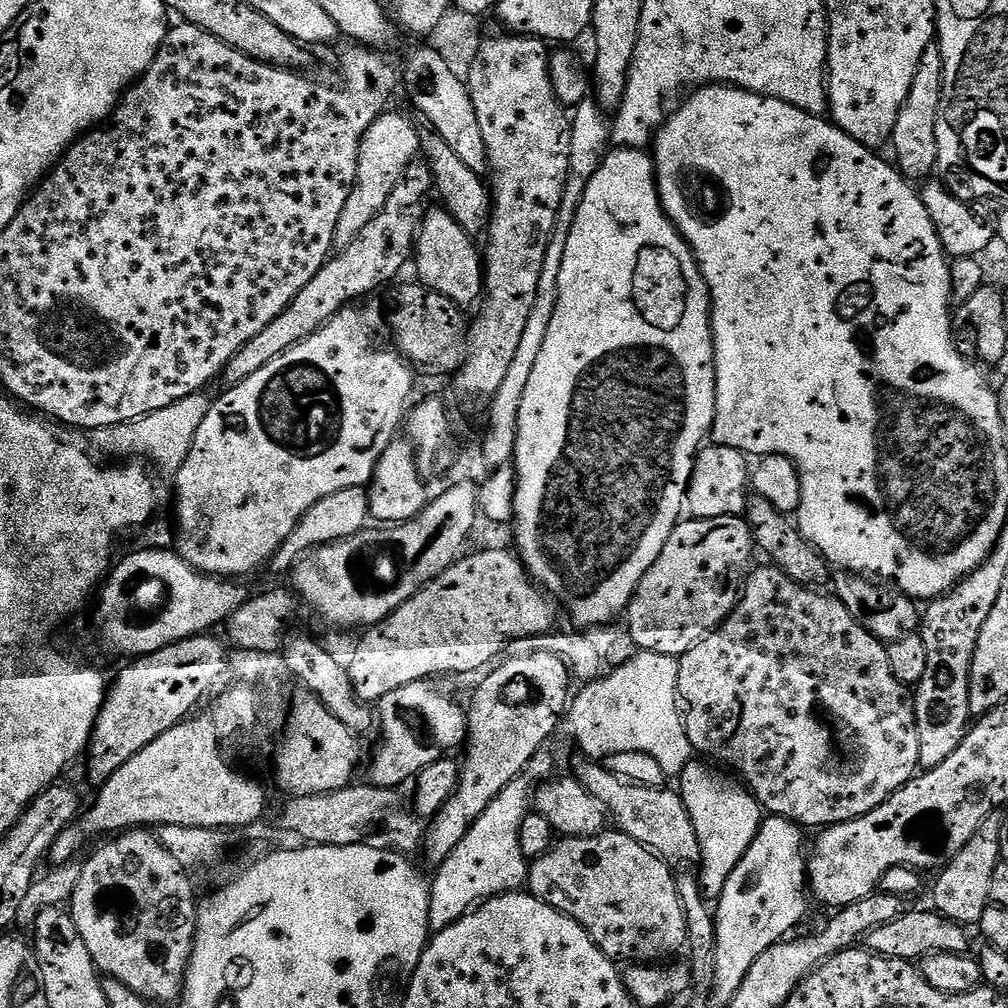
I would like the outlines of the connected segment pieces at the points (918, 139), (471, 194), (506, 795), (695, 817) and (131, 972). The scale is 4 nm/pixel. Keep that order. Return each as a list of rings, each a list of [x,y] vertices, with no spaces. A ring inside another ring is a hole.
[[[933,46],[922,54],[922,62],[918,66],[918,74],[914,74],[914,86],[910,86],[910,94],[902,106],[902,114],[898,114],[898,122],[894,122],[894,130],[890,148],[896,151],[894,163],[904,179],[909,182],[924,182],[928,176],[937,171],[938,158],[938,110],[944,97],[944,59],[939,47]]]
[[[422,128],[419,132],[420,149],[425,161],[429,164],[437,193],[441,194],[443,207],[451,213],[461,228],[473,238],[487,231],[491,219],[491,191],[485,179],[477,172],[470,170],[454,150],[449,148],[440,134],[431,128]]]
[[[548,750],[534,754],[526,774],[510,782],[510,786],[506,786],[506,790],[482,810],[466,838],[462,838],[462,842],[458,842],[458,846],[454,846],[454,850],[438,865],[436,877],[431,877],[428,894],[428,927],[433,933],[458,922],[458,918],[471,912],[477,904],[505,896],[508,892],[519,892],[527,885],[530,861],[522,854],[520,827],[530,815],[530,801],[534,796],[532,780],[543,782],[552,775],[552,756]]]
[[[699,762],[688,764],[678,778],[678,791],[698,834],[700,890],[705,897],[717,898],[722,894],[722,886],[726,886],[726,878],[734,874],[734,866],[742,862],[742,854],[746,854],[750,842],[754,842],[762,823],[762,809],[743,783],[712,768]]]
[[[125,830],[112,840],[109,844],[104,844],[89,860],[83,861],[84,869],[76,883],[76,889],[70,901],[70,911],[72,913],[72,921],[74,926],[78,928],[78,934],[82,938],[82,942],[86,946],[86,950],[90,950],[90,954],[95,960],[97,969],[105,977],[122,982],[122,986],[126,986],[142,997],[143,1000],[160,1004],[168,1004],[179,1001],[184,991],[184,971],[188,969],[188,960],[192,956],[192,940],[196,937],[196,914],[198,911],[198,899],[192,893],[192,884],[188,881],[189,873],[179,864],[177,858],[170,854],[170,850],[164,849],[157,837],[148,830]]]

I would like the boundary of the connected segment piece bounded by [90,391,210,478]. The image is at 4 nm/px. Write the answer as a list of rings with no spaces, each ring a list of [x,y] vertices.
[[[198,391],[193,396],[182,398],[162,410],[154,410],[148,416],[137,420],[91,429],[92,444],[104,456],[117,456],[120,459],[117,461],[120,462],[135,458],[137,461],[147,462],[157,473],[160,471],[168,478],[175,478],[194,446],[194,434],[198,434],[202,418],[206,418],[208,413],[210,400],[204,395],[203,391]]]

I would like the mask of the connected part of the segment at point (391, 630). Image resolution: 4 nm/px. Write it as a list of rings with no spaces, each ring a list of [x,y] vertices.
[[[488,548],[485,552],[467,556],[451,564],[441,576],[413,594],[385,620],[371,625],[363,633],[365,636],[357,642],[352,661],[347,661],[346,664],[352,689],[358,699],[379,702],[383,696],[390,694],[390,690],[410,686],[410,682],[437,678],[436,676],[444,676],[447,672],[476,672],[484,667],[487,669],[508,643],[509,647],[513,642],[526,640],[530,636],[546,636],[555,629],[552,627],[556,624],[557,609],[553,601],[529,576],[515,551],[503,552],[500,548]]]

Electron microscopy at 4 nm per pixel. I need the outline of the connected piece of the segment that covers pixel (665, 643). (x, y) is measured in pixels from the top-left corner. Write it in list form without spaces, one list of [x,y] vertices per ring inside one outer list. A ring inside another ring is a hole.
[[[744,516],[681,519],[670,534],[666,546],[662,546],[662,554],[658,554],[654,566],[650,566],[642,582],[638,582],[636,592],[628,604],[626,635],[641,652],[666,654],[677,658],[685,656],[736,608],[736,602],[742,595],[746,573],[749,571],[748,563],[752,560],[752,552],[754,553],[752,531]]]

